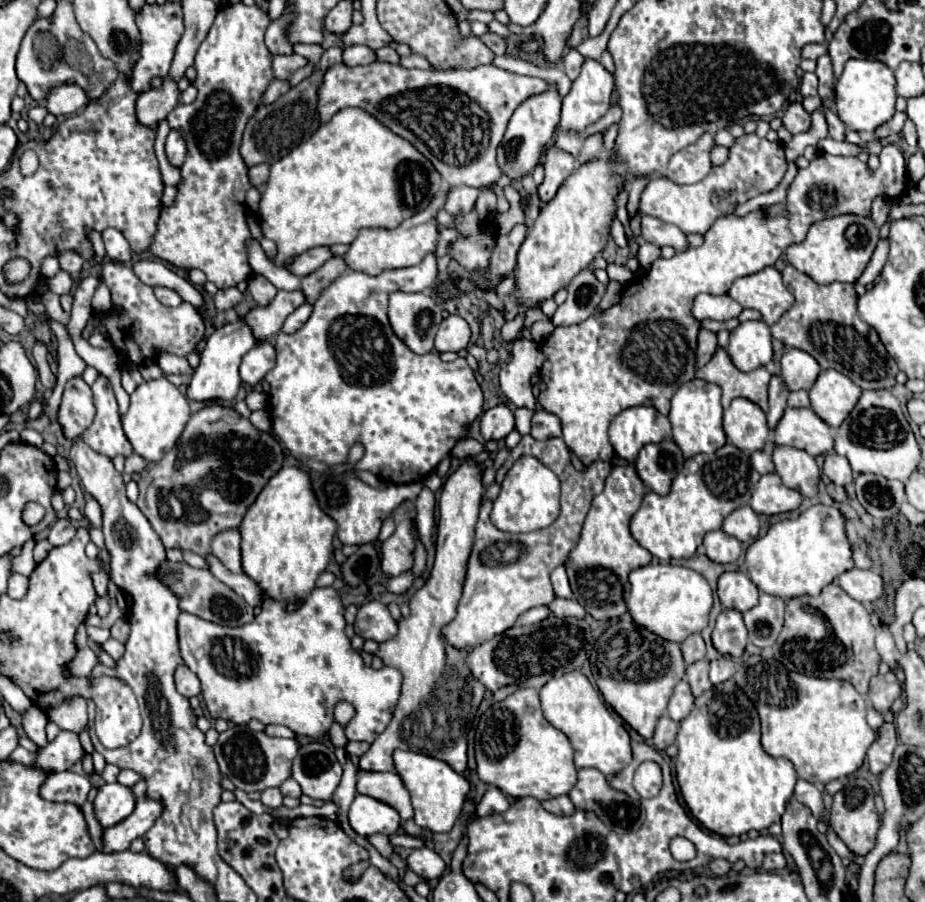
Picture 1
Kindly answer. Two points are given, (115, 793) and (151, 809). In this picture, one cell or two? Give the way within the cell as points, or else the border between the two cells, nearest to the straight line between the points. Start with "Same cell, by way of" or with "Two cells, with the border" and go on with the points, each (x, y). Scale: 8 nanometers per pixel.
Two cells, with the border (104, 829), (114, 826), (121, 822), (121, 820), (125, 820), (127, 816), (130, 816), (135, 809), (136, 799)

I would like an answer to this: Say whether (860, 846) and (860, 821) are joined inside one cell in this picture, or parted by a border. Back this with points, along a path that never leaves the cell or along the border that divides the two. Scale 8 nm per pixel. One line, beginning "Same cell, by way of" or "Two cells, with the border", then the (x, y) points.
Same cell, by way of (861, 834)

